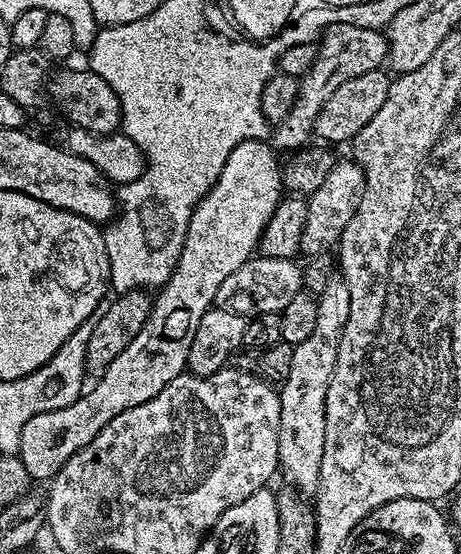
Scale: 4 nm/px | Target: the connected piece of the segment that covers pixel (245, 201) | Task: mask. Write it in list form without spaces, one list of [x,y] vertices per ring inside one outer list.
[[[265,140],[243,141],[232,149],[225,161],[219,180],[194,206],[180,259],[177,261],[172,276],[156,293],[152,312],[148,314],[139,334],[94,381],[96,384],[93,388],[91,386],[67,408],[40,413],[31,417],[24,424],[17,455],[23,460],[23,466],[27,469],[32,481],[50,481],[65,466],[67,460],[75,452],[86,447],[115,416],[153,399],[175,376],[186,371],[191,343],[201,319],[216,303],[218,290],[222,287],[224,280],[227,280],[227,277],[231,276],[232,272],[235,272],[247,259],[254,257],[260,245],[262,232],[282,200],[285,192],[283,162],[282,159],[277,158],[280,158],[278,151],[274,150],[272,145]]]

